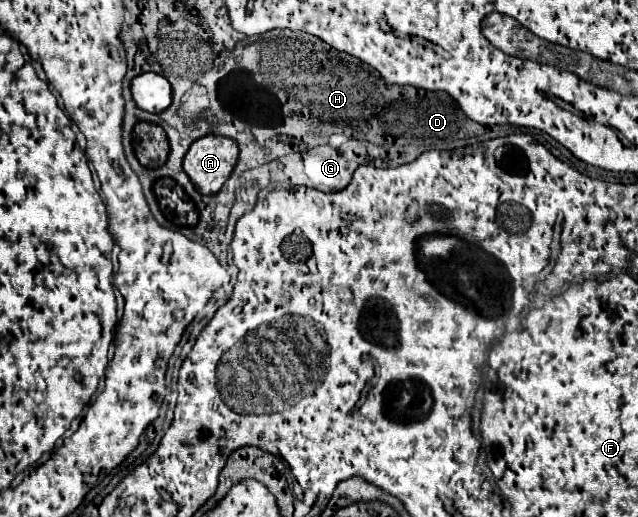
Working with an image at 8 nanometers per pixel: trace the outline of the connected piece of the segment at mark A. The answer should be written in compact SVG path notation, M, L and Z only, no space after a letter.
M207 134L199 138L183 158L183 170L201 194L217 194L237 164L235 140Z

